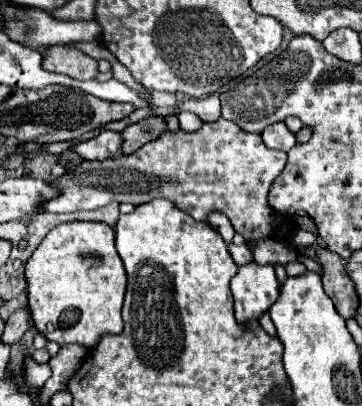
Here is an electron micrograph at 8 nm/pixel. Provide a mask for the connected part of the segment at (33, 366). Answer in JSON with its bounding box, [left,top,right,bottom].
[24,354,50,390]

